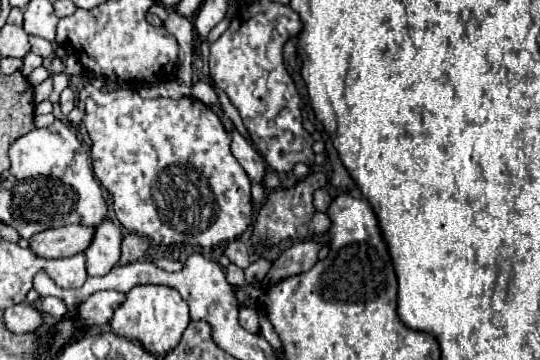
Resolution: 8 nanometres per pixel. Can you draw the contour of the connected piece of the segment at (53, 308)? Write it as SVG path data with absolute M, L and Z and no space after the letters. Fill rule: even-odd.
M52 296L42 298L42 304L40 304L38 310L40 310L40 312L46 312L46 314L52 314L52 316L56 316L56 318L60 318L60 316L66 314L64 302L58 300L58 298L52 298Z

